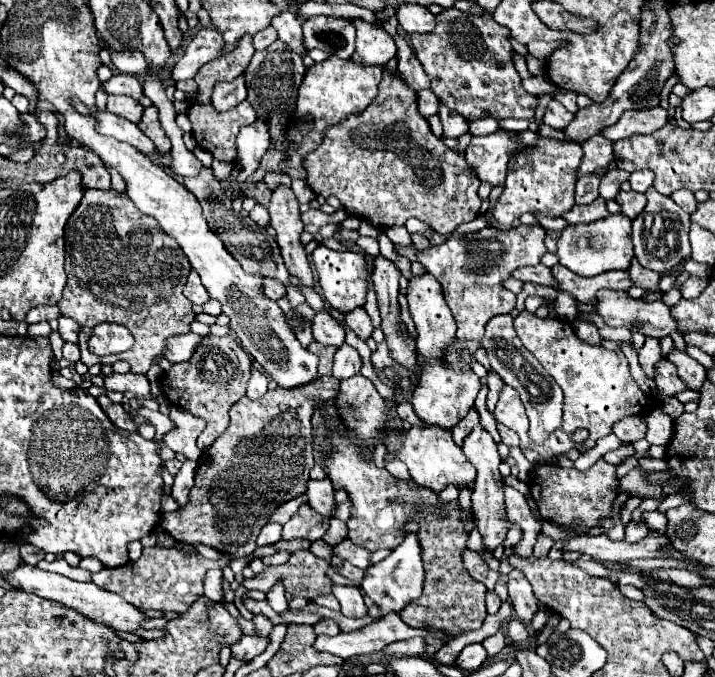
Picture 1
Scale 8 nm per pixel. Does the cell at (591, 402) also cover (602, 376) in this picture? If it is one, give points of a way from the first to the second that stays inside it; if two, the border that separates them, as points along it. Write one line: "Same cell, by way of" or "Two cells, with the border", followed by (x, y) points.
Same cell, by way of (601, 389)

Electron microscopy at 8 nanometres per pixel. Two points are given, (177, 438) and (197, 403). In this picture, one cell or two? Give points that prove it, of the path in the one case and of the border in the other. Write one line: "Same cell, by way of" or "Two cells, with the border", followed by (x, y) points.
Two cells, with the border (170, 404), (184, 408), (187, 412), (193, 413), (193, 416), (200, 416), (205, 420), (205, 429), (196, 441), (197, 446), (202, 451)

